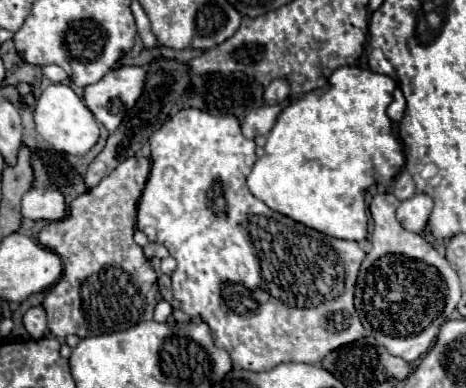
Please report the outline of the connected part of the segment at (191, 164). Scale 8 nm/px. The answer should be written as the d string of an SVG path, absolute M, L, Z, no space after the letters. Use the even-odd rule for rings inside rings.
M183 108L179 110L175 116L171 116L157 132L151 134L149 138L151 144L151 174L147 180L147 186L143 190L143 196L139 200L139 208L137 208L137 228L141 232L147 234L147 238L151 242L159 242L163 244L169 254L177 260L177 270L173 272L171 280L173 280L173 296L175 300L181 302L181 310L187 312L189 316L201 316L203 322L211 328L213 340L219 348L227 350L231 360L233 360L233 368L235 370L253 370L253 372L263 372L263 370L271 370L275 364L281 362L305 362L305 364L319 364L329 352L337 350L343 344L355 342L365 334L365 328L359 320L359 316L355 314L355 306L353 306L353 292L355 292L355 280L357 280L357 272L359 266L365 258L365 252L357 246L357 242L349 242L349 240L337 240L331 236L325 236L313 228L307 228L301 222L295 222L275 210L271 210L265 202L257 200L247 184L245 178L251 172L257 156L255 156L255 142L247 140L241 134L241 124L235 116L213 116L207 114L199 108ZM241 284L243 290L255 292L261 288L261 296L223 296L225 290L231 290L231 286ZM341 312L341 320L335 318L335 314Z

